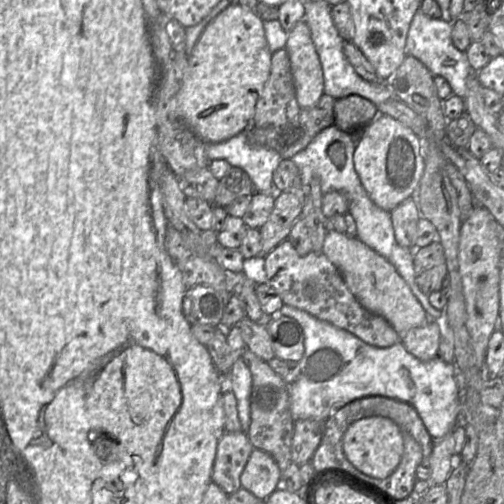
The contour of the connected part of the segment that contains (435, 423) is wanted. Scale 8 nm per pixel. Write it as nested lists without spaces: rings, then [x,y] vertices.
[[[283,304],[279,313],[296,320],[304,334],[304,355],[298,362],[300,374],[294,383],[288,385],[290,412],[294,421],[312,419],[324,422],[333,412],[349,402],[369,396],[383,396],[413,406],[434,440],[442,439],[460,423],[460,376],[454,364],[445,362],[439,356],[427,362],[420,361],[405,349],[401,341],[387,348],[371,346],[352,333],[289,305]]]

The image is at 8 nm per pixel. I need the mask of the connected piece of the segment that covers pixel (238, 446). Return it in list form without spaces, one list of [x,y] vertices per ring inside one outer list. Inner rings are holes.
[[[243,431],[225,432],[217,445],[211,480],[228,495],[240,489],[240,476],[254,450]]]

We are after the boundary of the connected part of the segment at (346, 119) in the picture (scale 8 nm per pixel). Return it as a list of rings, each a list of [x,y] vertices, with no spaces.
[[[356,94],[337,99],[334,104],[334,123],[346,133],[362,130],[378,115],[371,101]]]

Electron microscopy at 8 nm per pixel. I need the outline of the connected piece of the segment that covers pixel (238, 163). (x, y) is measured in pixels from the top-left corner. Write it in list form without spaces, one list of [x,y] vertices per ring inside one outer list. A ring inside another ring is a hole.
[[[248,129],[224,142],[205,143],[205,151],[209,161],[226,160],[230,166],[245,171],[255,192],[276,193],[273,173],[282,157],[273,149],[251,143]]]

